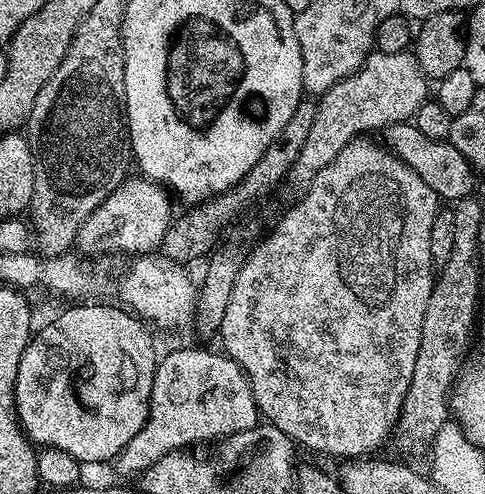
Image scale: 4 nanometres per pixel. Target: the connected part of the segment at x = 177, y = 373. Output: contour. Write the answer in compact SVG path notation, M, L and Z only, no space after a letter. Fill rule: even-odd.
M174 349L159 360L152 383L148 419L116 458L116 466L124 476L137 478L148 467L164 459L164 455L198 447L194 445L201 441L217 442L259 424L258 404L246 372L225 352L217 352Z

